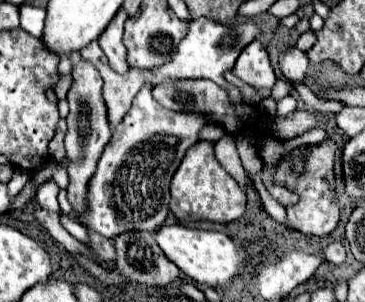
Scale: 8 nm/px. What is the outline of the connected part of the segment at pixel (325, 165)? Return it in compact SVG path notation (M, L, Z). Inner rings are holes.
M333 139L315 143L315 145L303 145L299 147L305 155L305 165L303 173L295 173L291 169L291 157L285 157L281 165L277 167L273 179L279 185L285 185L287 189L295 191L299 195L299 201L291 207L287 207L287 227L295 229L305 235L329 235L337 223L339 223L339 205L337 205L337 193L335 193L335 153L337 153L337 143Z

